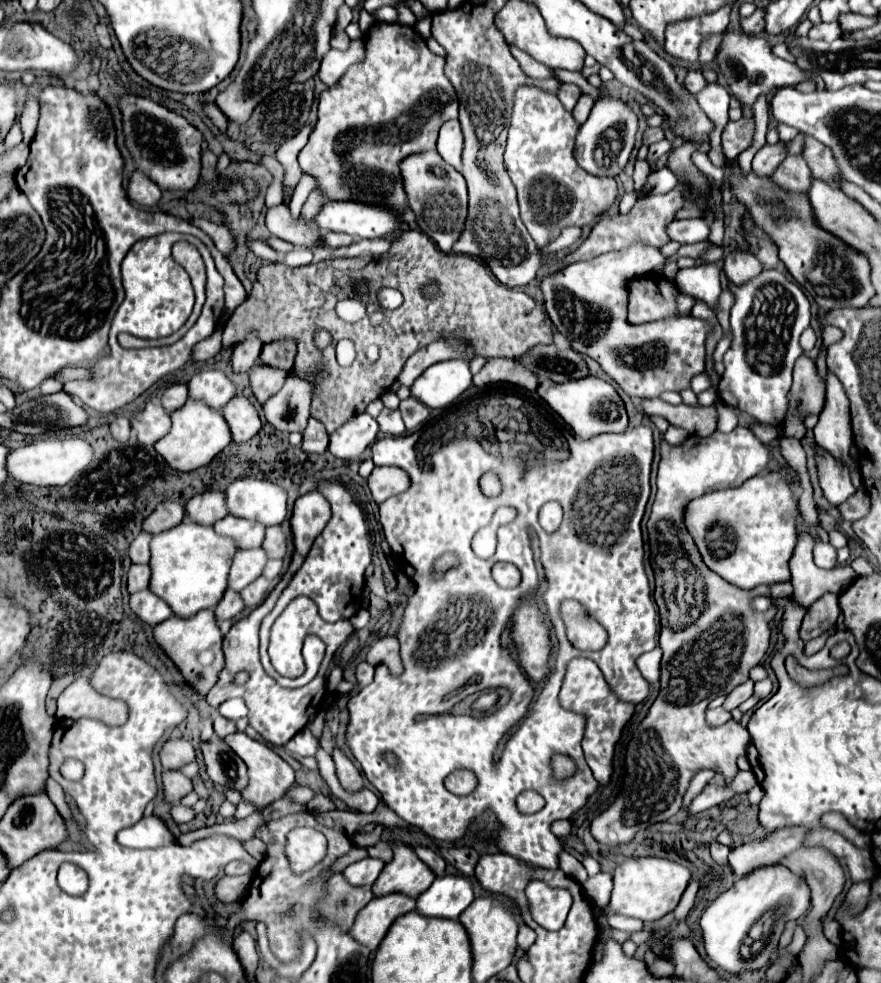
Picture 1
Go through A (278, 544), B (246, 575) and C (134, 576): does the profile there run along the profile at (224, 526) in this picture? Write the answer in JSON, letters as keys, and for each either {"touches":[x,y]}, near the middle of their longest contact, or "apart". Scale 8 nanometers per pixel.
{"A":{"touches":[264,536]},"B":{"touches":[250,548]},"C":"apart"}

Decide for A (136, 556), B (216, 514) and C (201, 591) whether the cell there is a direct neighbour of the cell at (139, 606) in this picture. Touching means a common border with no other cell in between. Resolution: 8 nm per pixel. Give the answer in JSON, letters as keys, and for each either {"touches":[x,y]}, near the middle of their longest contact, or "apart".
{"A":"apart","B":"apart","C":{"touches":[161,599]}}

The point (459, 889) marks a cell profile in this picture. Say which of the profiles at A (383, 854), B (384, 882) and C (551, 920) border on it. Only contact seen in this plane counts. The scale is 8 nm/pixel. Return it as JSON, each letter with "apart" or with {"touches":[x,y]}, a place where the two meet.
{"A":"apart","B":{"touches":[426,889]},"C":"apart"}

